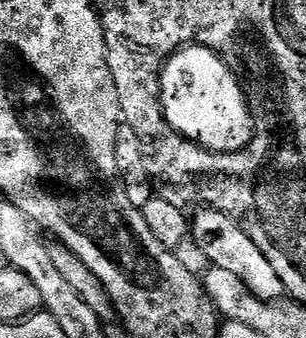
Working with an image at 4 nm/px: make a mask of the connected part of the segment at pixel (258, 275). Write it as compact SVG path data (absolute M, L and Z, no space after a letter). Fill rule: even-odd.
M204 206L199 210L201 212L197 214L196 220L194 216L191 221L190 236L201 247L207 263L211 267L231 270L233 274L238 274L238 278L242 278L245 288L253 296L269 302L279 301L285 295L282 278L274 274L274 266L270 266L270 262L266 262L266 254L262 254L262 250L258 250L258 246L250 242L240 223L233 216L227 216L225 212L219 212L211 206Z

